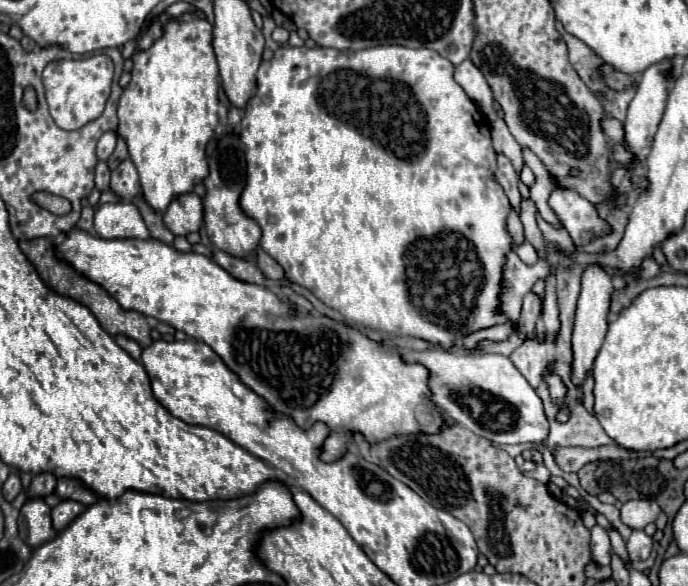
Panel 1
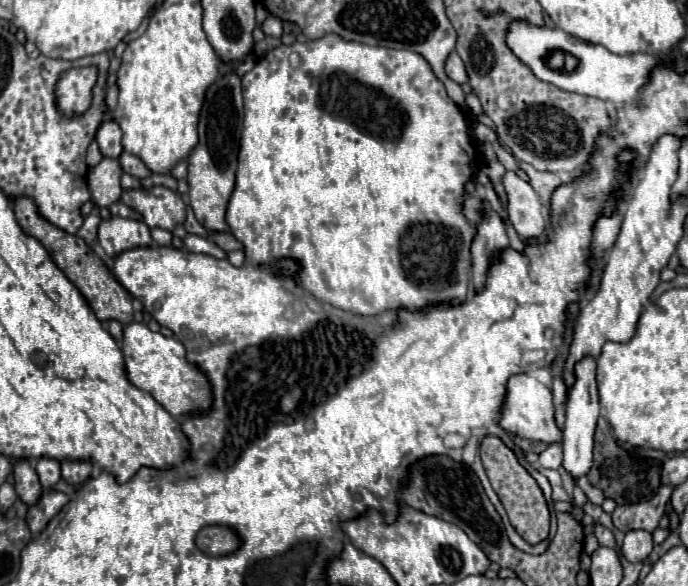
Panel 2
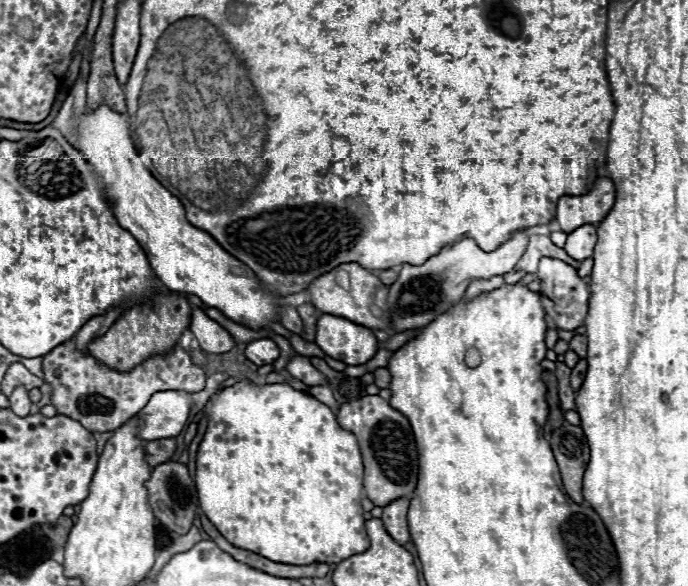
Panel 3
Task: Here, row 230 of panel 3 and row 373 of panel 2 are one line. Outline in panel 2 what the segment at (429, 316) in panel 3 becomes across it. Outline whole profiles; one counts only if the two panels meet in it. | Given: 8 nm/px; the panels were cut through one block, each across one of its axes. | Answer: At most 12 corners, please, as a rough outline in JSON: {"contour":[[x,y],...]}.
{"contour":[[548,369],[514,374],[500,428],[512,436],[560,442]]}

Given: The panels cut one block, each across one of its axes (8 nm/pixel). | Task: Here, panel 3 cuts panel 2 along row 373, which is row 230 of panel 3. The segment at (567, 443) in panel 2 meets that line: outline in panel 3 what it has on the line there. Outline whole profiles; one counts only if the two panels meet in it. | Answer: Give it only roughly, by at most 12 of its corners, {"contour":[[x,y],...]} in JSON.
{"contour":[[584,224],[568,234],[564,250],[574,260],[592,256],[596,226]]}

